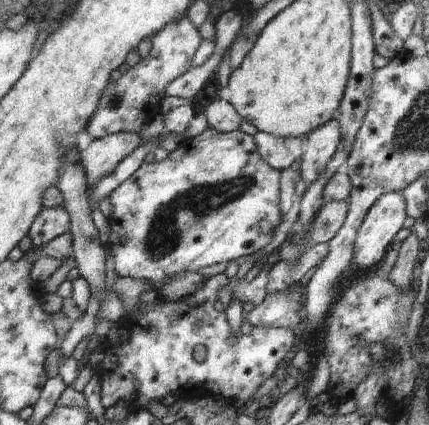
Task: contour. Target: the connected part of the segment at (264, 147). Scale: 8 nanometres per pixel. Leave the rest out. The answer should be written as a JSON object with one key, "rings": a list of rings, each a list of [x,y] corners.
{"rings":[[[258,131],[252,136],[256,154],[273,170],[284,170],[301,157],[301,137],[271,136]]]}

